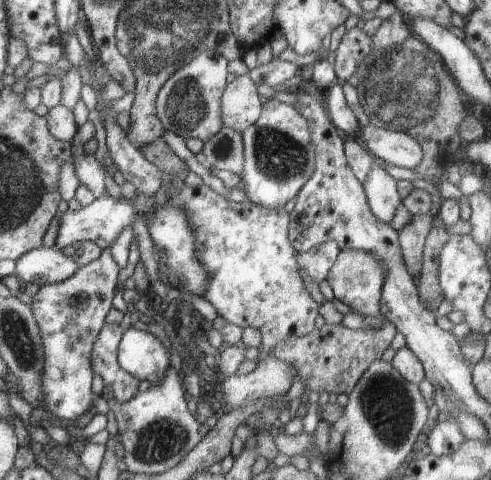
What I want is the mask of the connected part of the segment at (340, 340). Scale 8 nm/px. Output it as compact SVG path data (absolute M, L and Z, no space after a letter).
M390 321L365 329L349 329L342 324L325 323L301 337L288 335L273 346L272 354L295 366L298 379L306 381L306 392L314 390L318 393L349 395L371 362L382 358L396 333L396 327Z

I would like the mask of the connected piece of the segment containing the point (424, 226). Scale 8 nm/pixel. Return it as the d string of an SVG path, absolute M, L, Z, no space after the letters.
M429 215L413 216L409 223L397 230L405 266L415 280L421 273L423 248L428 233L432 230L434 219L433 216Z

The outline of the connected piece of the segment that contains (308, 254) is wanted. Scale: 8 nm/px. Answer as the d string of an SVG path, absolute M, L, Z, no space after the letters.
M326 241L321 245L303 253L297 253L297 263L299 270L320 284L322 280L327 280L328 273L340 252L336 241Z

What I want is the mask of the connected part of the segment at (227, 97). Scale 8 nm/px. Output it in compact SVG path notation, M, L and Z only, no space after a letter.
M247 74L226 85L221 98L224 127L243 133L260 118L263 104L256 86Z

